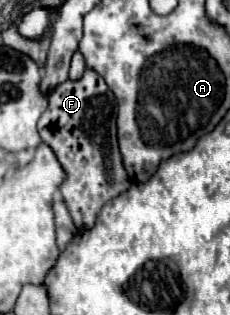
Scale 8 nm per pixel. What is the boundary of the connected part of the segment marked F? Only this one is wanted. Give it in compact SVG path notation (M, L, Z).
M86 68L80 80L66 80L50 92L48 108L38 120L40 138L54 150L66 172L60 194L80 230L92 228L100 208L130 188L116 142L116 112L116 98L102 76Z

